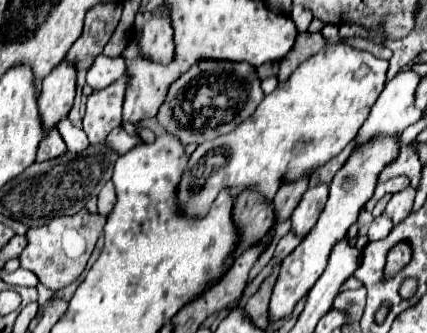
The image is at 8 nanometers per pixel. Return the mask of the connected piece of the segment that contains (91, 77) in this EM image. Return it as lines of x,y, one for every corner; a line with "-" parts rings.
97,56
93,66
87,72
87,84
93,90
103,90
115,80
123,78
125,74
125,64
123,58
109,58
109,56

